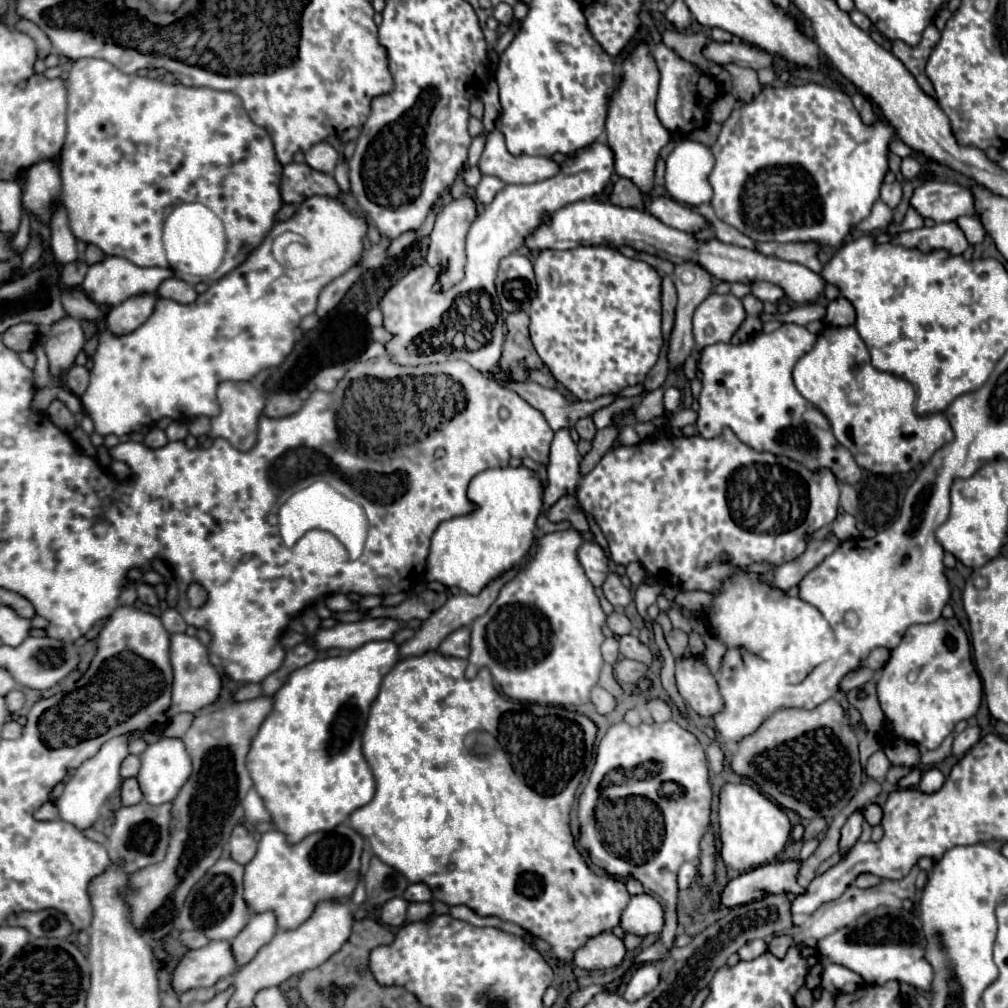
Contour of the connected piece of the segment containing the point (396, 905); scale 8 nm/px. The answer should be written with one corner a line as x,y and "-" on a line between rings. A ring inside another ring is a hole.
392,898
382,906
382,922
388,926
402,926
406,922
406,912
408,912
408,902
404,898

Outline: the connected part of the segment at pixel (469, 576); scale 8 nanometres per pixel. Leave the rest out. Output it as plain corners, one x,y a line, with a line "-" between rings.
526,466
488,468
472,478
466,496
474,510
442,522
432,536
426,580
456,586
466,594
478,594
480,588
518,564
530,550
536,518
544,504
544,484
540,476

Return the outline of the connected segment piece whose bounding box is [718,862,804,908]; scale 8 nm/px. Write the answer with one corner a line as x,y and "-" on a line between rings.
780,862
780,864
766,864
754,868
738,878
732,878
720,894
718,908
734,908
754,900
760,900
768,894
782,894
794,892
802,894
800,886
796,884
796,872
800,862

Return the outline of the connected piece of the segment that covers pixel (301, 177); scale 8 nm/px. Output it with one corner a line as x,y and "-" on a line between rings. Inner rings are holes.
290,162
282,172
282,198
288,204
302,204
310,196
334,196
338,198
338,184
332,174
320,174
306,162

